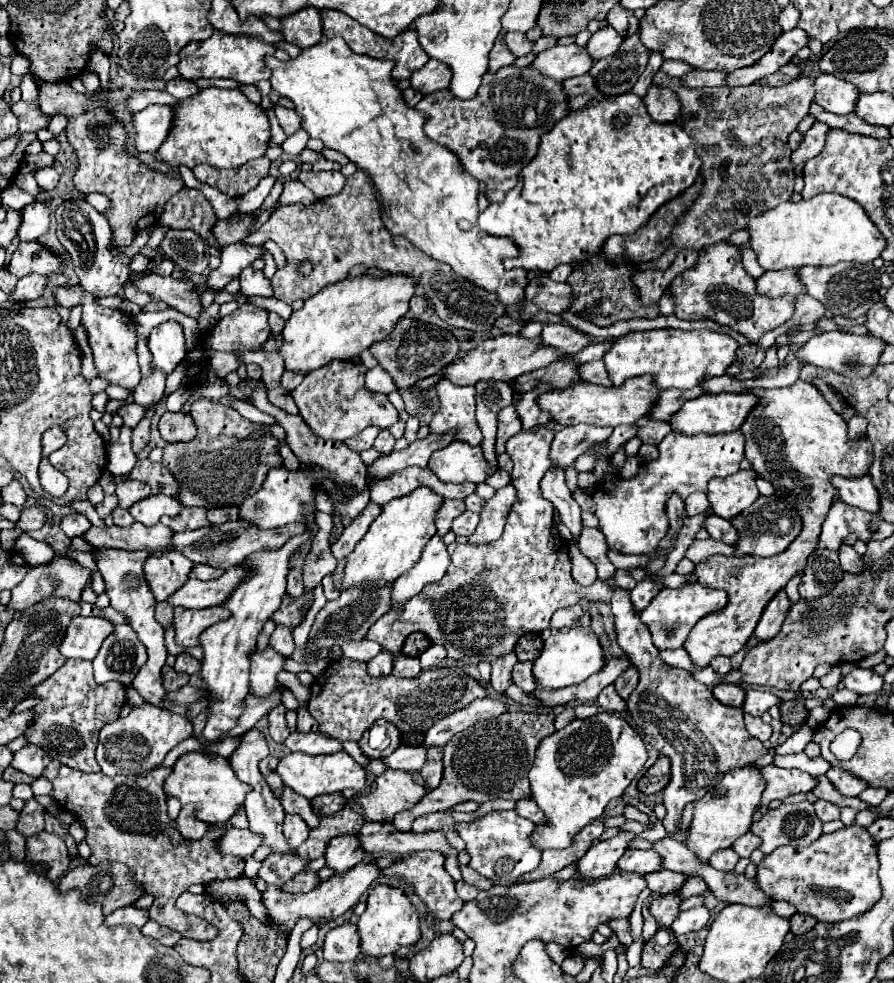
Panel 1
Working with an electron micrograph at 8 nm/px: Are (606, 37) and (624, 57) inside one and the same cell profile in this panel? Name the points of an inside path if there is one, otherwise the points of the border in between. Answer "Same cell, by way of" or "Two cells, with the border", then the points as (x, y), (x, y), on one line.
Two cells, with the border (593, 62), (616, 53), (624, 39)

